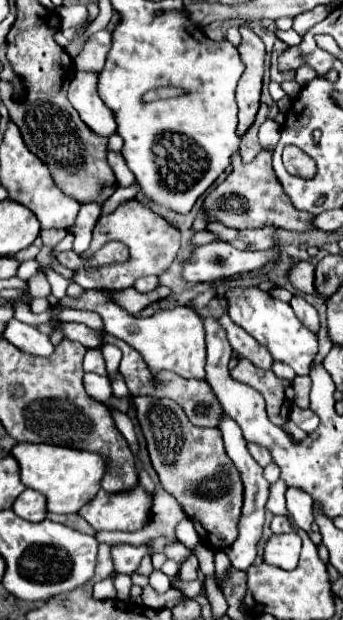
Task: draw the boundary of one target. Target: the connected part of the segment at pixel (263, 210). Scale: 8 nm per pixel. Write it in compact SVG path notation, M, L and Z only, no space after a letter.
M260 149L260 153L254 157L252 163L236 167L214 191L208 193L206 205L210 209L208 211L210 219L218 219L232 229L256 229L264 225L274 225L278 229L288 229L288 231L316 229L312 225L314 215L310 215L308 211L296 209L290 197L284 193L282 185L278 183L272 169L270 149Z

